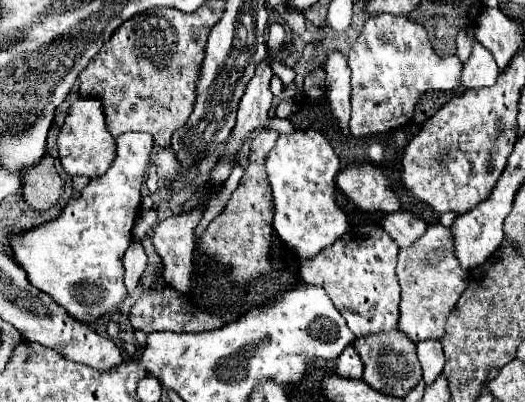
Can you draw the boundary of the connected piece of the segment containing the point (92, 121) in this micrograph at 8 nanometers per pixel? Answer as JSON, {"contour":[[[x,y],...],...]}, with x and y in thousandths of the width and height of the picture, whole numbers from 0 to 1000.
{"contour":[[[152,239],[133,269],[130,289],[110,328],[110,373],[114,403],[133,438],[168,438],[183,443],[210,418],[210,398],[217,398],[217,338],[202,323],[202,284],[194,249],[183,239]]]}

